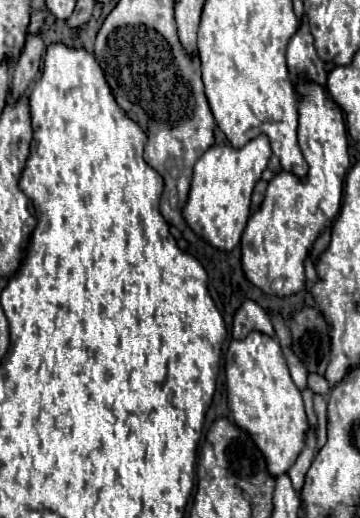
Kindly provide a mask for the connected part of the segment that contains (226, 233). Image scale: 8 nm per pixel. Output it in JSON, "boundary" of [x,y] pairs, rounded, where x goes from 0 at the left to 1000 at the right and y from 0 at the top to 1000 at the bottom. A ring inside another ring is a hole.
{"boundary":[[[714,261],[675,284],[653,288],[636,276],[597,276],[581,284],[558,307],[542,315],[536,349],[519,396],[508,400],[508,419],[525,438],[575,461],[592,477],[642,485],[686,434],[692,419],[692,388],[703,373],[703,353],[725,346],[731,326],[753,307],[753,284],[742,261]]]}

